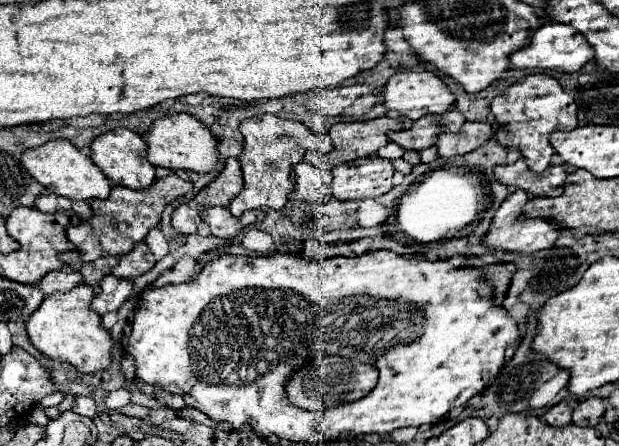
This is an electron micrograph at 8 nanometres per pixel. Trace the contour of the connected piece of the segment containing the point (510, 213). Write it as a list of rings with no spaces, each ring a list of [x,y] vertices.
[[[516,190],[514,194],[510,194],[502,206],[496,210],[494,218],[492,218],[492,224],[486,232],[486,236],[482,238],[482,244],[488,246],[488,248],[494,248],[494,250],[504,250],[504,252],[518,252],[522,256],[530,256],[532,252],[538,252],[538,250],[544,250],[544,248],[552,248],[556,238],[558,238],[558,226],[544,220],[544,218],[526,218],[522,216],[522,208],[528,200],[528,194],[522,192],[522,190]]]

